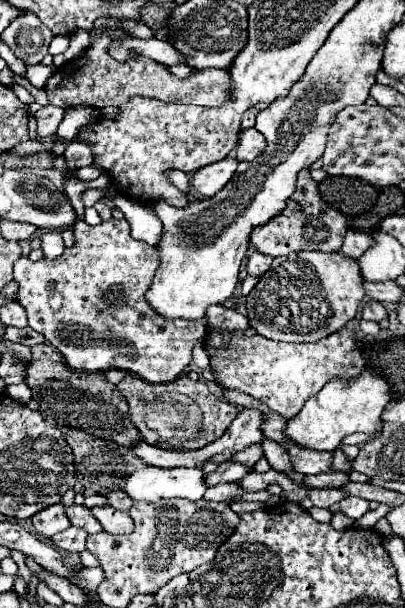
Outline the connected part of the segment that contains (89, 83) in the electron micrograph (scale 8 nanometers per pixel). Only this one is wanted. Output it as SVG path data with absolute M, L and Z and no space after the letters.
M109 30L101 34L81 58L63 64L57 72L47 80L45 92L51 104L61 108L71 106L121 106L135 94L147 94L149 98L161 98L163 102L183 102L183 104L199 104L199 106L221 106L229 102L229 72L227 69L207 68L194 70L185 80L175 78L167 72L167 68L155 60L145 56L137 56L129 62L117 62L109 56L107 48L111 36L127 36L123 30Z

